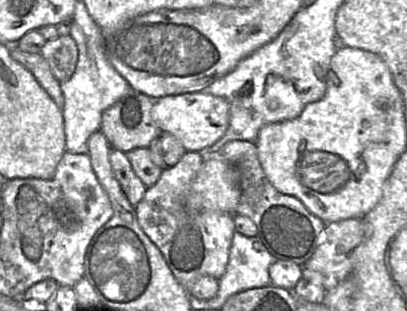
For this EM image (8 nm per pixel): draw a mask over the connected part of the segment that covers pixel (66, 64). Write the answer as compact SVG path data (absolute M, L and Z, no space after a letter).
M60 35L56 39L48 40L41 49L41 54L59 82L72 77L78 61L78 48L70 35Z

